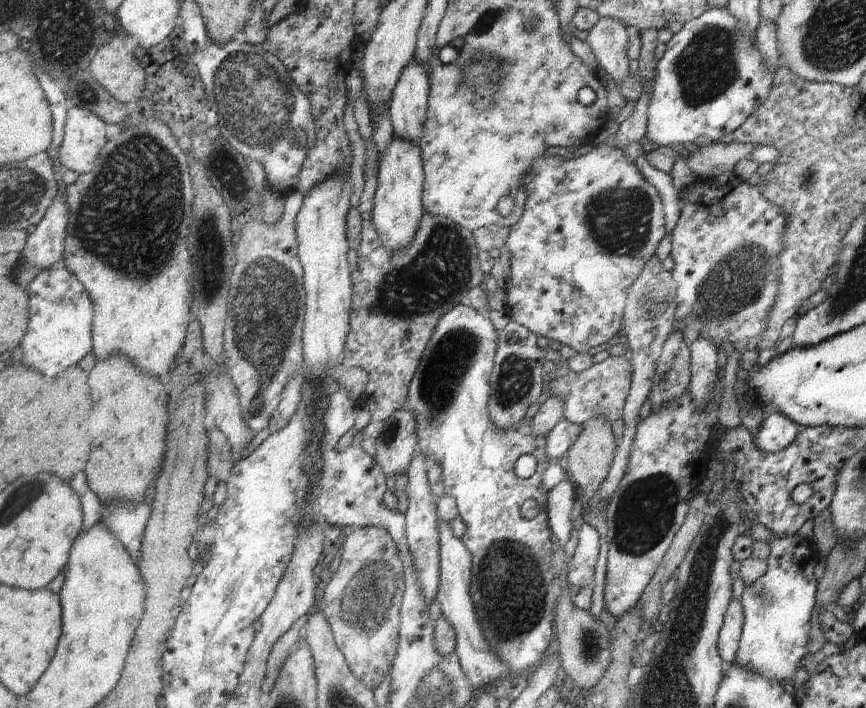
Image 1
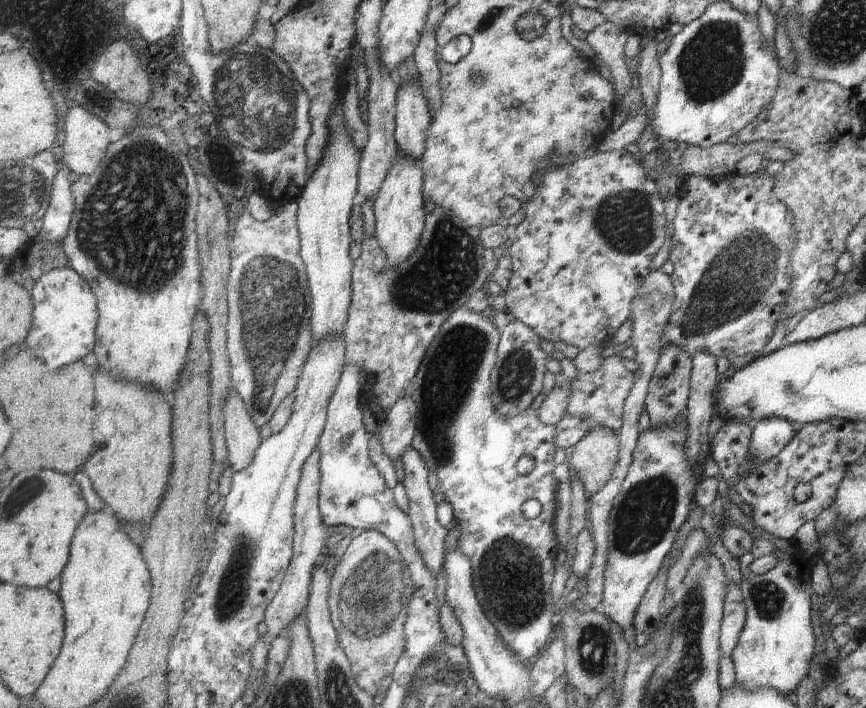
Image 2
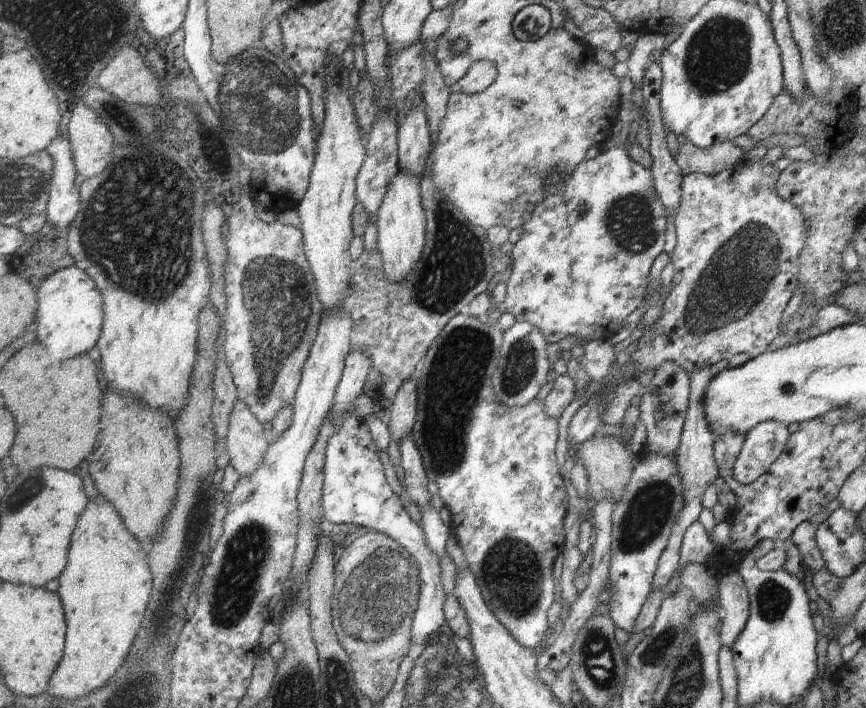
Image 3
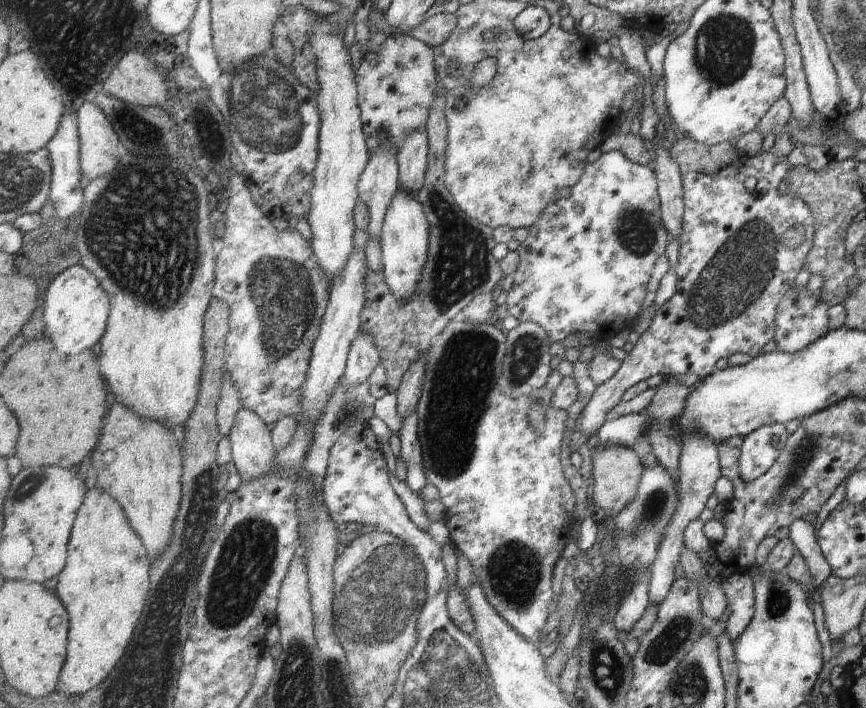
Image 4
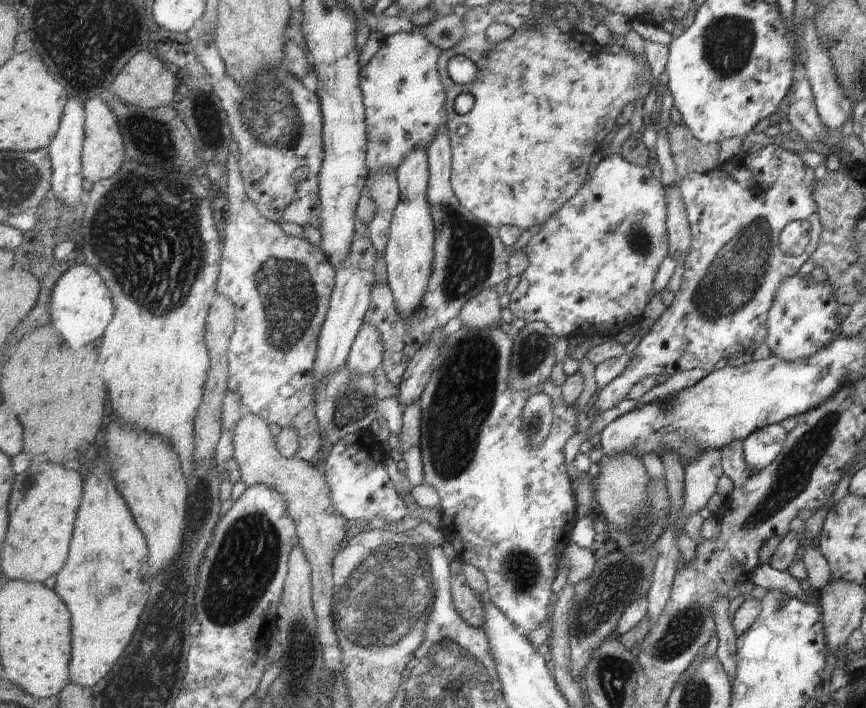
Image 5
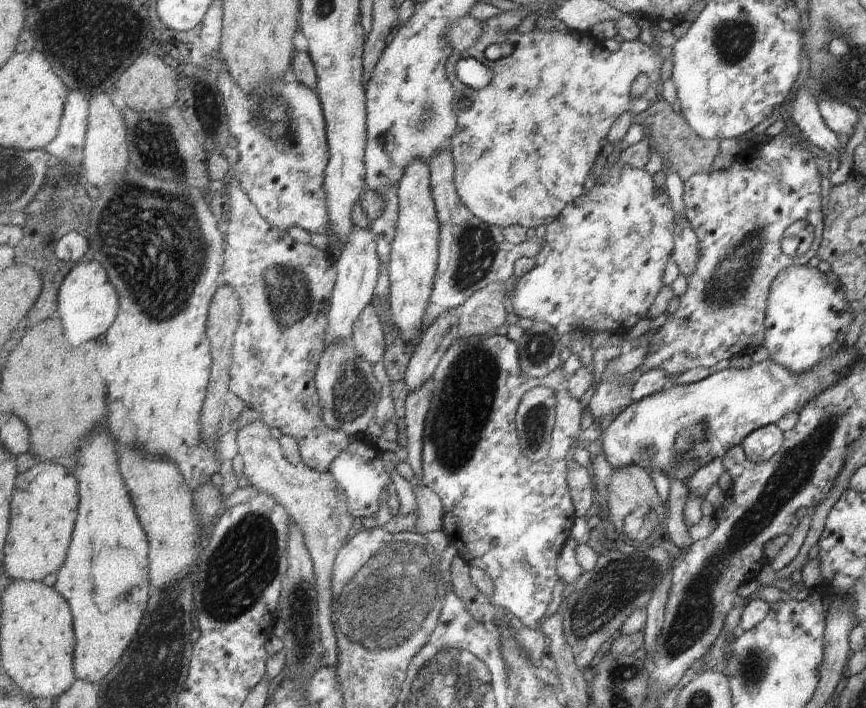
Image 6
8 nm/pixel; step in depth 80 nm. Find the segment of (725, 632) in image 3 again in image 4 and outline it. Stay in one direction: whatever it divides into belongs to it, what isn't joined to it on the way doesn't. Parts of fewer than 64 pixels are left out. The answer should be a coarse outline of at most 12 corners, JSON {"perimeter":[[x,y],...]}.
{"perimeter":[[746,572],[720,583],[727,607],[725,636],[733,641],[753,616]]}

